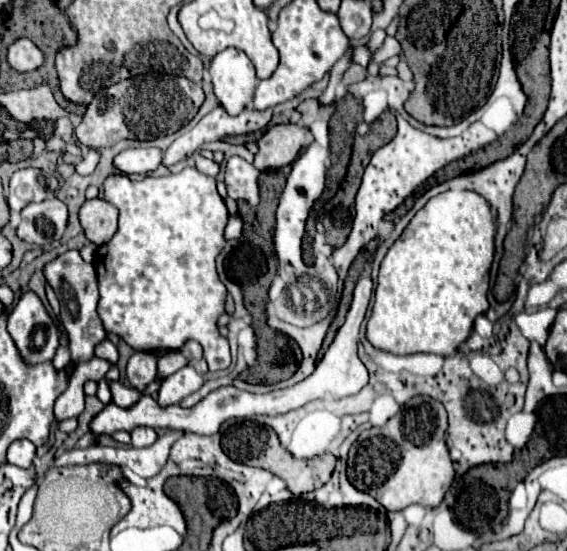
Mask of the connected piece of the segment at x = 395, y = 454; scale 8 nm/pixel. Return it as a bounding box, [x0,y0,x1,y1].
[347,397,455,511]

